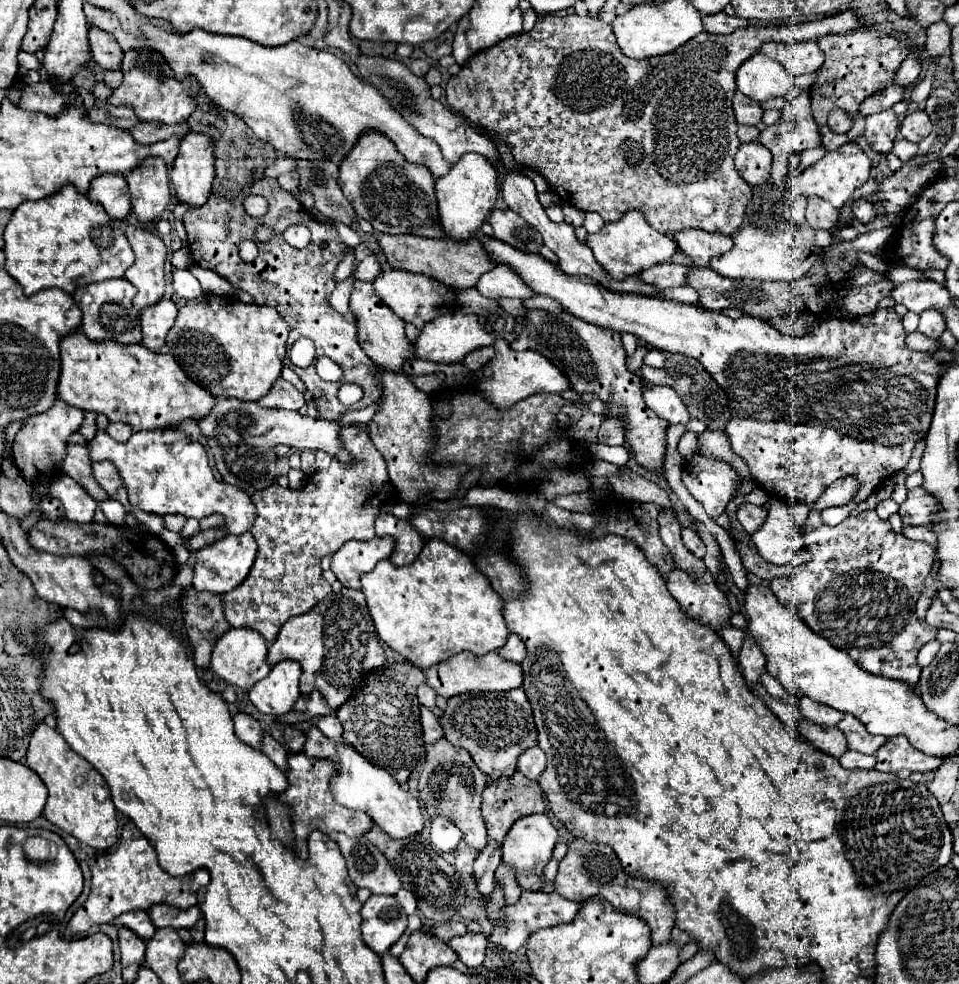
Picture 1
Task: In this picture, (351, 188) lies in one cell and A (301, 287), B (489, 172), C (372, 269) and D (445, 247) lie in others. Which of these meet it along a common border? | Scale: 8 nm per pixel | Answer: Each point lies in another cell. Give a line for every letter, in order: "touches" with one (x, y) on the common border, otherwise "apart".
A: apart
B: touches (438, 209)
C: apart
D: touches (411, 234)

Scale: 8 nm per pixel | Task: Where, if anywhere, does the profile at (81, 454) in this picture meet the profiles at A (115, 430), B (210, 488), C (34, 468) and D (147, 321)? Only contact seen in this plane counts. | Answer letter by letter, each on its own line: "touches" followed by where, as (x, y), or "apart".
A: apart
B: touches (89, 454)
C: touches (64, 458)
D: apart

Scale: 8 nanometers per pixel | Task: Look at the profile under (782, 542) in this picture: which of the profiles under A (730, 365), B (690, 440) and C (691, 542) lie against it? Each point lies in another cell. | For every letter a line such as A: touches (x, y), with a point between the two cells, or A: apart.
A: touches (781, 497)
B: apart
C: apart

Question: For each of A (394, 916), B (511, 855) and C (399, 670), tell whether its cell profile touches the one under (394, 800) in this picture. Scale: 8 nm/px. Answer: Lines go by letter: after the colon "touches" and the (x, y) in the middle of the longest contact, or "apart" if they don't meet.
A: apart
B: apart
C: touches (362, 754)

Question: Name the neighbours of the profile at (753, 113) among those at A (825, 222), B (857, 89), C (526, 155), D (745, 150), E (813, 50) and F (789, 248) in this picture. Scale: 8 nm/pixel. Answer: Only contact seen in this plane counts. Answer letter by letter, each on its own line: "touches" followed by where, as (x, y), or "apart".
A: apart
B: apart
C: touches (733, 110)
D: apart
E: apart
F: apart

